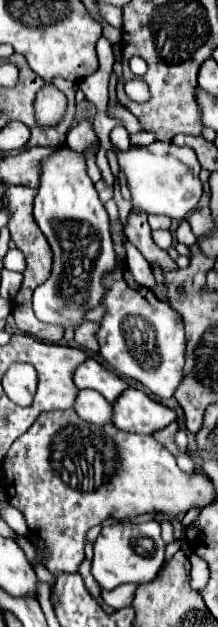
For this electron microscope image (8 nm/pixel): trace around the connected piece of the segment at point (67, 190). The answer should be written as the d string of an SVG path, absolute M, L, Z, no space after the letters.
M65 148L43 160L41 186L35 196L33 214L53 250L51 274L47 282L39 284L33 292L33 312L41 322L61 326L65 334L75 334L85 314L101 304L105 296L103 278L111 274L117 264L109 216L85 172L81 154Z

